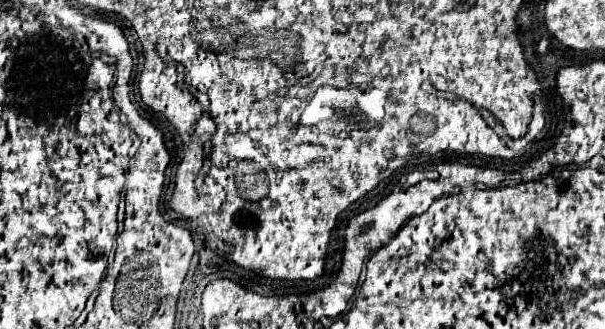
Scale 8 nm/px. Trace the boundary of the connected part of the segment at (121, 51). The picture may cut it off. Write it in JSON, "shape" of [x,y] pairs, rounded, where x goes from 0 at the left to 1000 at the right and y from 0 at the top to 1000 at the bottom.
{"shape":[[[144,52],[136,76],[136,100],[140,103],[149,155],[175,161],[192,176],[193,219],[200,207],[221,204],[213,134],[197,79],[165,55]]]}

